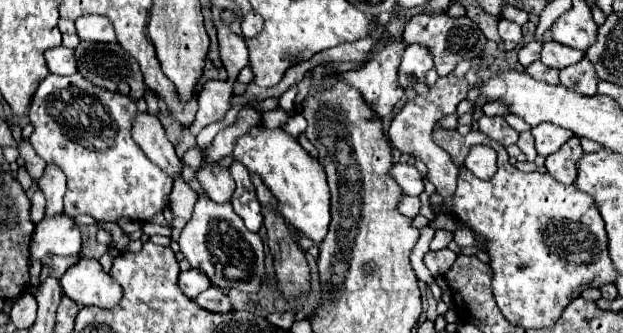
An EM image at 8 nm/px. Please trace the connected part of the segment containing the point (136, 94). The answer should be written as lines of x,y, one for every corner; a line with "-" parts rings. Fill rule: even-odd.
82,40
74,48
74,56
76,56
78,72
82,76
86,76
86,80
90,80
92,84
98,84
102,88
108,88
108,90
120,92
124,96
130,96
132,100
138,100
138,98
144,96
146,86
144,86
144,80
142,80
140,66
138,66
138,62
118,42
104,44
104,42
88,42
88,40

